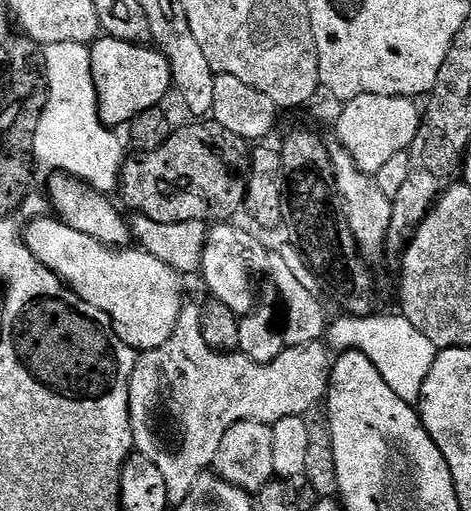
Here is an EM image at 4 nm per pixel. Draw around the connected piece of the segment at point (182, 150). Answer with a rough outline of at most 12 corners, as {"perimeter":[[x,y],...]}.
{"perimeter":[[212,121],[178,126],[121,164],[130,212],[229,221],[250,144]]}

